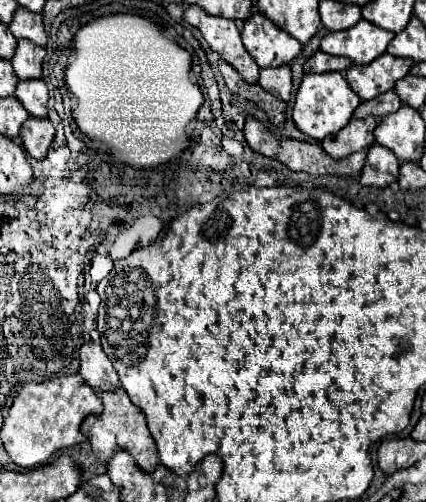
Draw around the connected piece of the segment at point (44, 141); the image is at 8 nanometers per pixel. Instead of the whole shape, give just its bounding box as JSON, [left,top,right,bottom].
[19,117,55,159]

